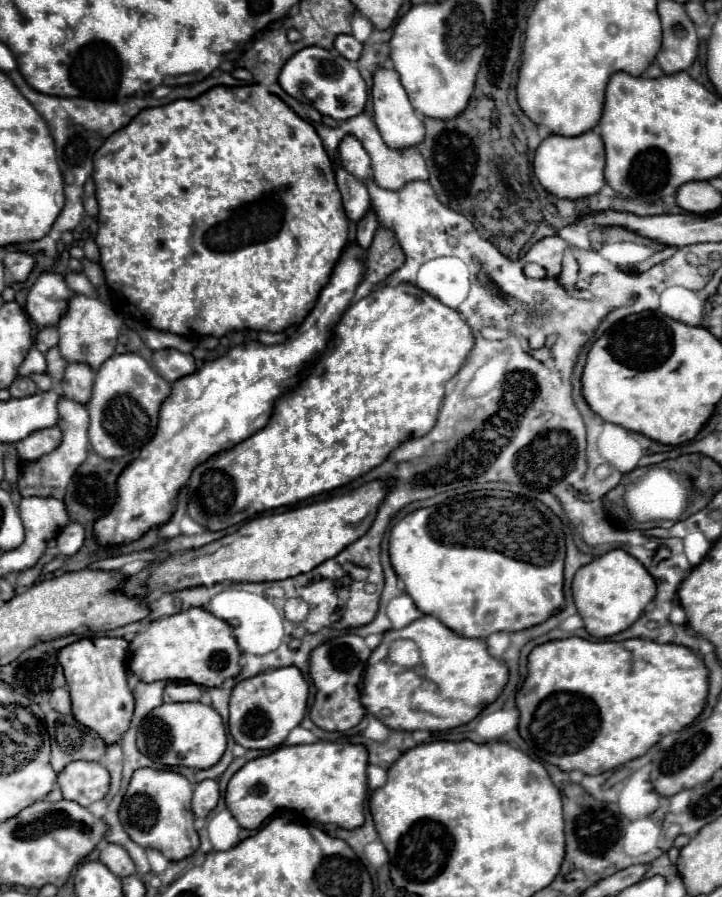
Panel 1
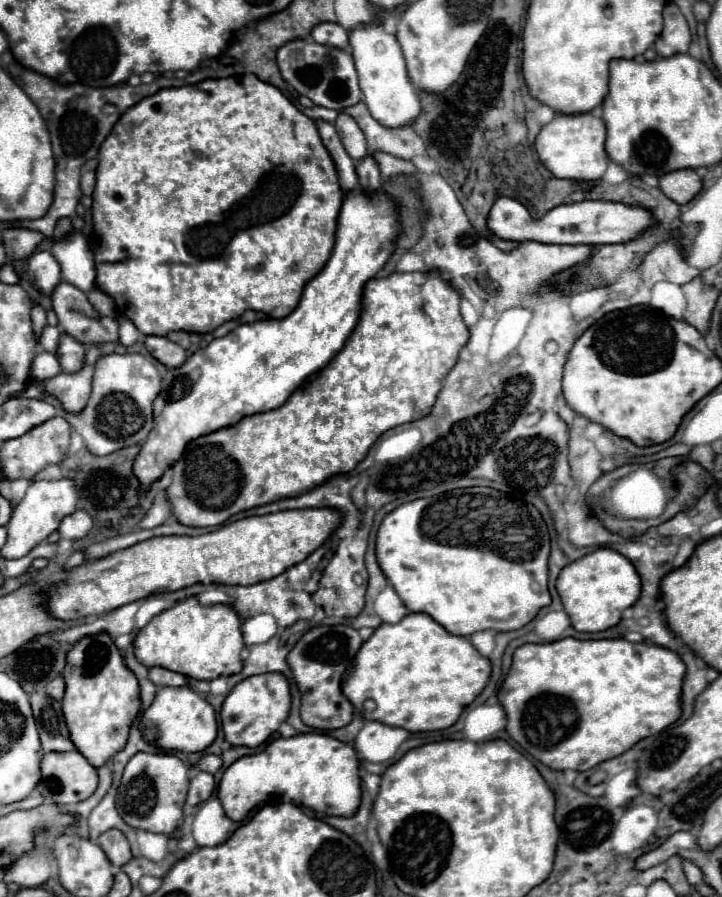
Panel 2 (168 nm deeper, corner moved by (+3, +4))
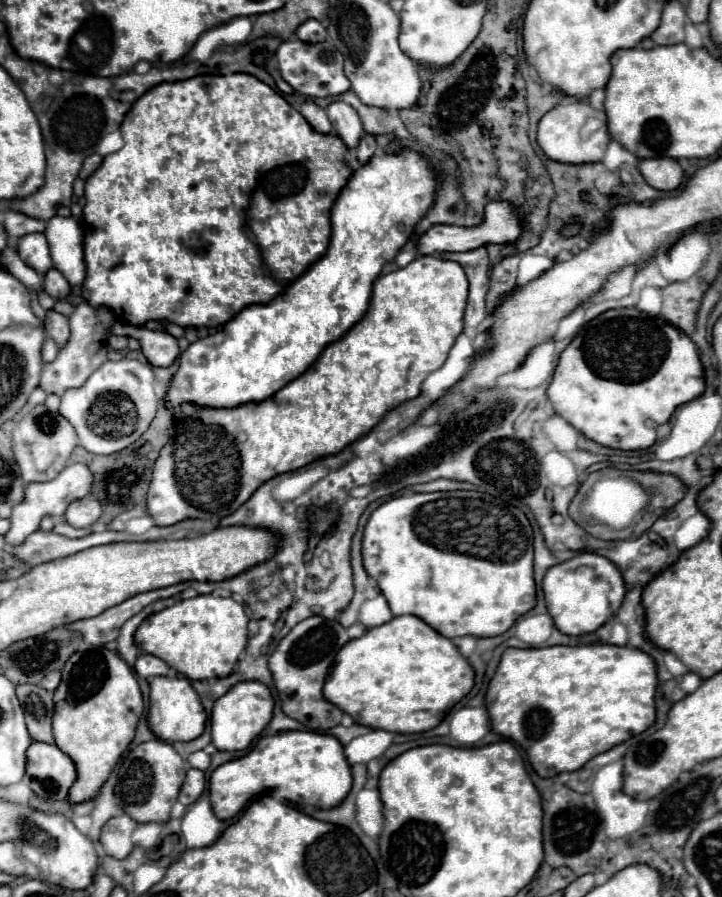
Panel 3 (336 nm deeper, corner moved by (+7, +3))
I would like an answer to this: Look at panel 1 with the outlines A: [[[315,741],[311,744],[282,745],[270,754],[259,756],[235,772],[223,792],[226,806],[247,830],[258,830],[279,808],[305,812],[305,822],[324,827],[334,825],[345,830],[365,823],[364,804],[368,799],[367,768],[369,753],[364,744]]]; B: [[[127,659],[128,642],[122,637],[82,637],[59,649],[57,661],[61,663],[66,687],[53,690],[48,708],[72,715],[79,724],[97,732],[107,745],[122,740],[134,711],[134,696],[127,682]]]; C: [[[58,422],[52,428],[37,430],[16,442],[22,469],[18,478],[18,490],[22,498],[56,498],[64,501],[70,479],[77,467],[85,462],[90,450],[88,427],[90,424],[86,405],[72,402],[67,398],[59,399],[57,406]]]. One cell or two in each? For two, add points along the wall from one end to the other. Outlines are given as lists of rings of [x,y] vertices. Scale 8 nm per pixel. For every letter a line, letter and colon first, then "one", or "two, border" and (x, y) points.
A: one
B: two, border (66, 686), (70, 697), (72, 714)
C: two, border (55, 425), (61, 432), (58, 444), (34, 461), (23, 464)

